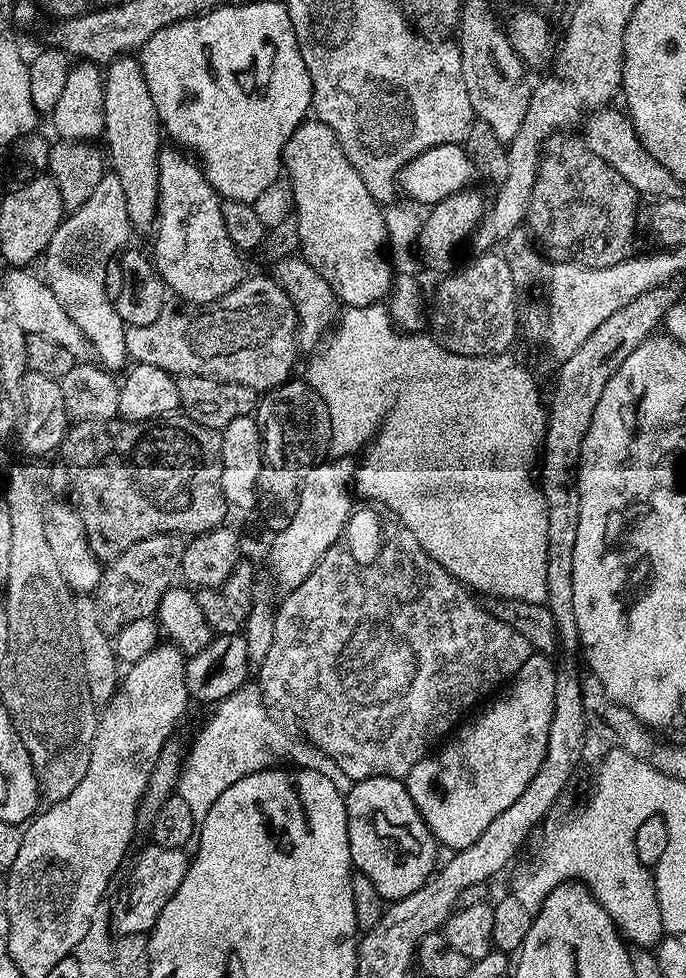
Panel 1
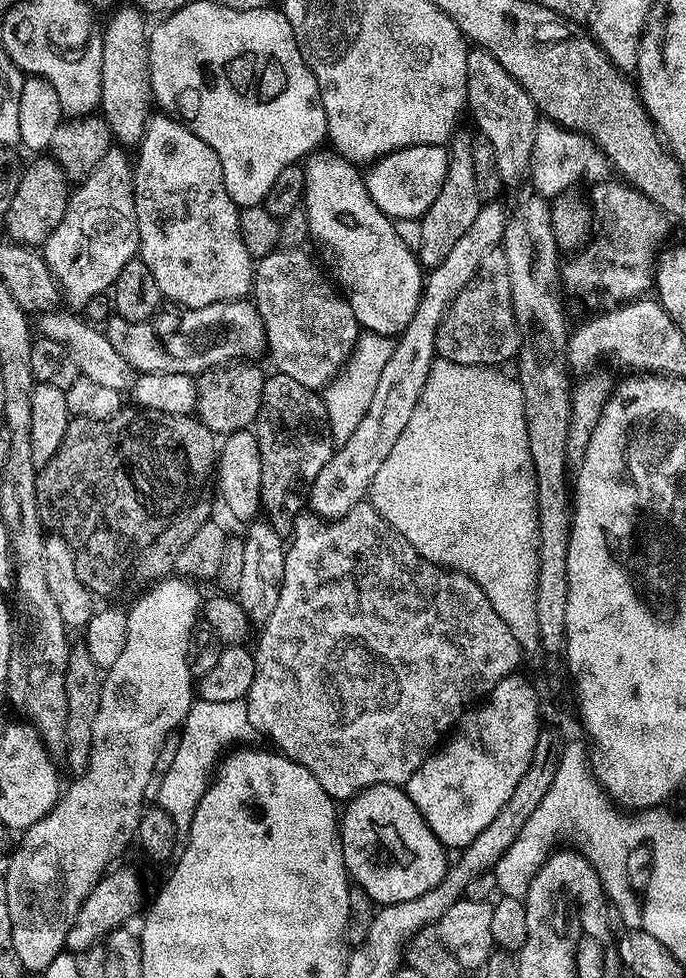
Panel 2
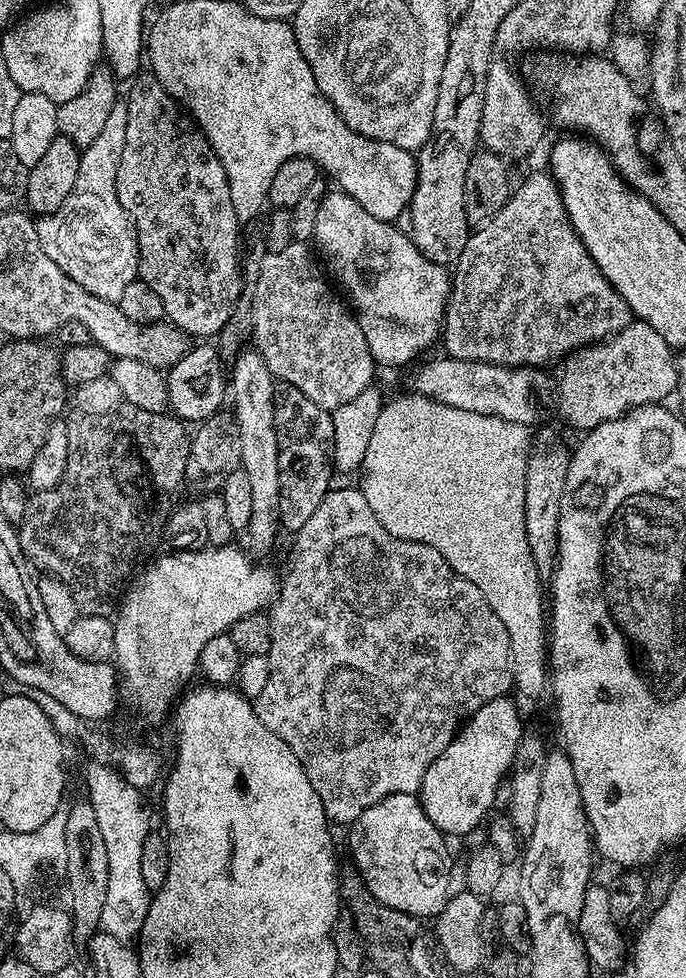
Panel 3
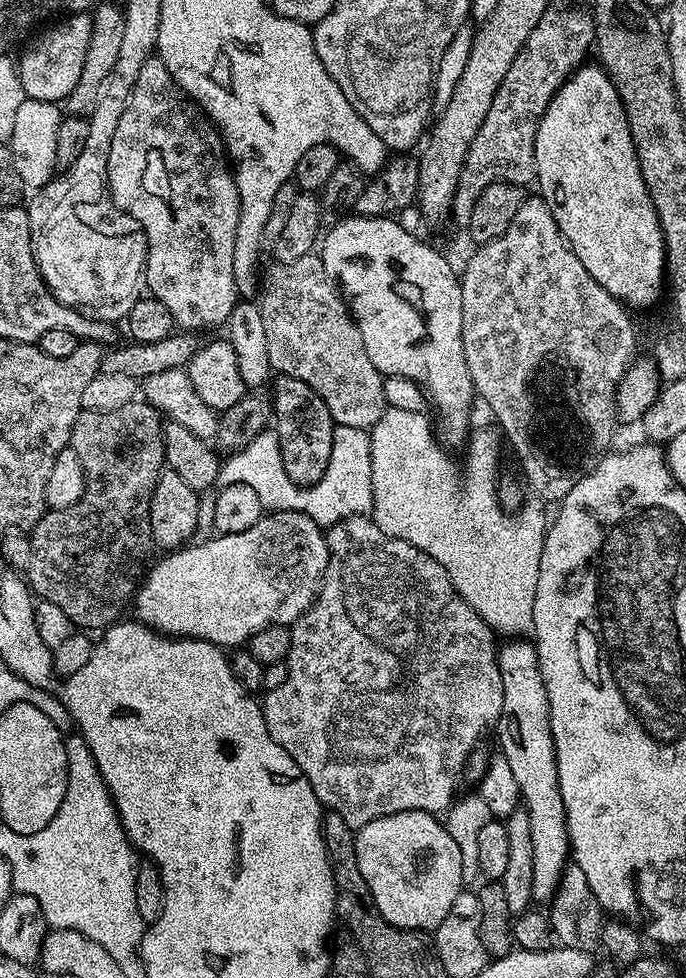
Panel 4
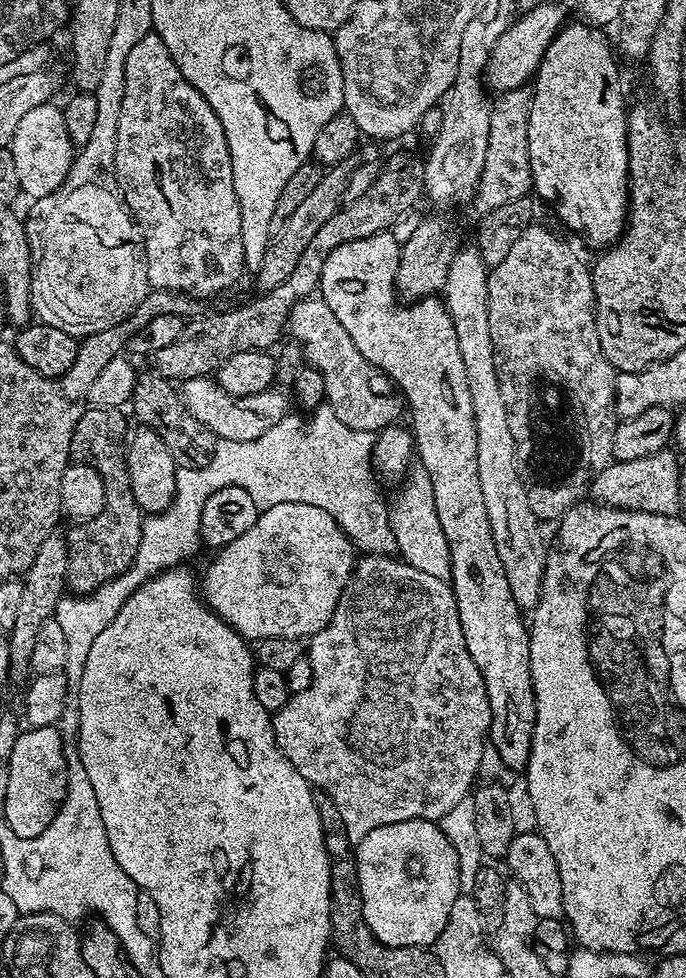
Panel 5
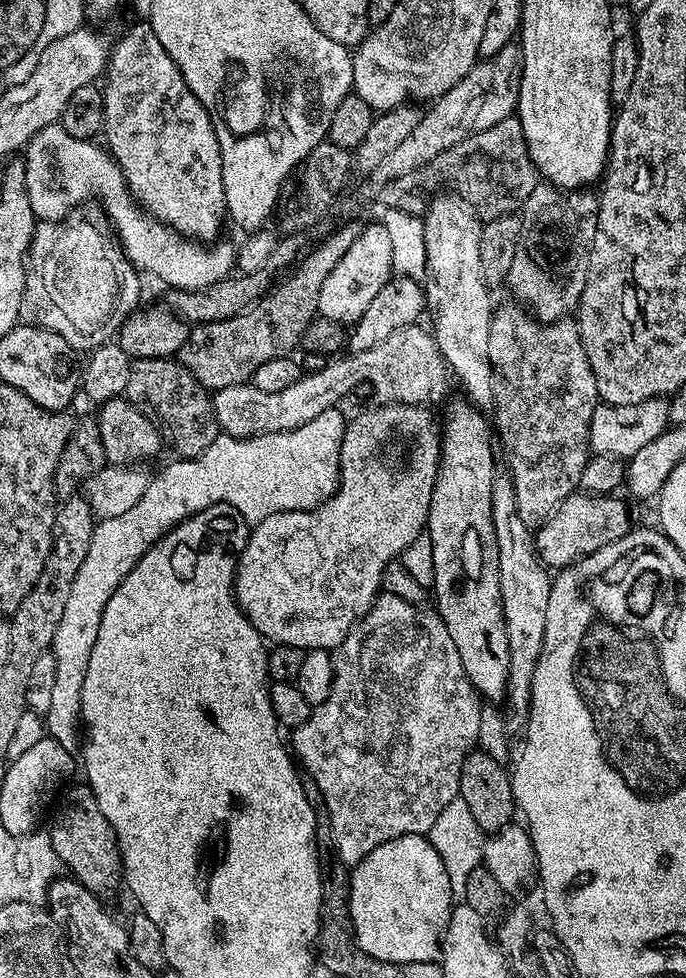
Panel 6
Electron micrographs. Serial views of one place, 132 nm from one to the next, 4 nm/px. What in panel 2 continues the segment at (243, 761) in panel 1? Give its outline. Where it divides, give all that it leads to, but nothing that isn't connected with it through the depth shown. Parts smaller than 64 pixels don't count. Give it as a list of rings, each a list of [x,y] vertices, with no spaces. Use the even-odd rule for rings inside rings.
[[[199,698],[193,699],[184,723],[179,729],[181,741],[174,762],[170,764],[164,776],[159,777],[154,788],[155,803],[170,816],[177,833],[187,833],[190,822],[194,818],[194,810],[202,794],[208,789],[214,767],[225,751],[224,743],[227,740],[240,740],[247,732],[250,732],[250,725],[248,705],[244,700],[206,702]]]

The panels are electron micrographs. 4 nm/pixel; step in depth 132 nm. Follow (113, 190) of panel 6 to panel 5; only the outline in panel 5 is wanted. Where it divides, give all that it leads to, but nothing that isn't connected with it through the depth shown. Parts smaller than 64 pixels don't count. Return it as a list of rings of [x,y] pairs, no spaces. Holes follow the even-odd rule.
[[[49,102],[30,110],[22,122],[18,122],[18,130],[14,130],[10,151],[14,158],[14,170],[18,170],[20,192],[28,195],[29,201],[48,198],[57,192],[68,179],[74,157],[72,139],[70,134],[66,134],[63,107]]]

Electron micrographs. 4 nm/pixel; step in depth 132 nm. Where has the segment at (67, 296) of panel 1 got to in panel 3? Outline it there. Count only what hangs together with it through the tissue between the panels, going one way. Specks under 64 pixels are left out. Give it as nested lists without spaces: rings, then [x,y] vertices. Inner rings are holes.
[[[118,100],[110,110],[105,126],[90,146],[83,149],[74,190],[56,212],[36,220],[38,242],[52,259],[82,290],[103,300],[119,302],[126,286],[138,279],[140,251],[132,219],[118,202],[117,170],[126,144],[127,103]]]

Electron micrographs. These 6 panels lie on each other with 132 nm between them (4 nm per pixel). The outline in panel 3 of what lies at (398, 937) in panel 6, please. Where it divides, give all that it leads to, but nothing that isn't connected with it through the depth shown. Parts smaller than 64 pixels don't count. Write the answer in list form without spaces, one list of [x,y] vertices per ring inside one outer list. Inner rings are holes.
[[[390,794],[382,798],[382,802],[374,802],[374,806],[370,806],[350,825],[349,832],[352,832],[348,836],[348,844],[352,847],[351,863],[355,864],[364,885],[368,887],[370,894],[374,894],[378,902],[402,914],[410,914],[417,918],[435,918],[440,915],[449,898],[448,883],[452,880],[449,841],[443,832],[436,829],[434,822],[430,822],[430,818],[425,814],[423,806],[415,795]]]

